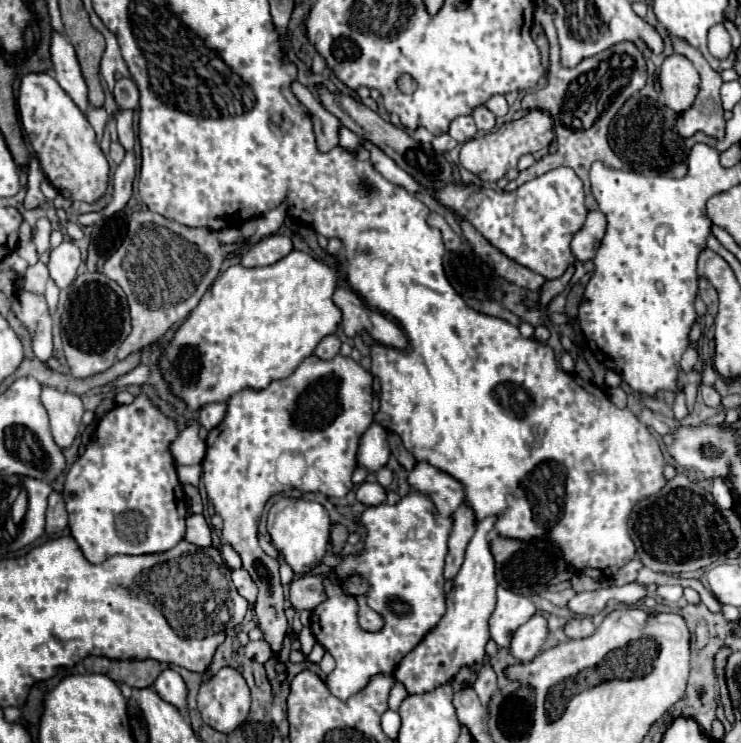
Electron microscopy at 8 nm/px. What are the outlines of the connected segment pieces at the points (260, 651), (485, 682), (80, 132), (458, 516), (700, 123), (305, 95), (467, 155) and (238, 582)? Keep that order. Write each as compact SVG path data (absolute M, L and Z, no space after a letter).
M258 640L258 642L248 642L246 644L246 656L264 664L266 660L270 660L270 646L264 642L264 640Z
M484 662L480 668L478 668L478 674L476 674L476 682L474 682L474 690L478 692L482 704L490 704L494 692L496 692L496 672L492 670L492 664Z
M48 72L26 74L20 82L18 110L34 152L40 156L46 178L56 190L70 190L72 200L94 202L108 186L108 160L102 154L94 130L84 112Z
M462 504L454 512L454 526L452 526L452 534L448 540L448 556L446 556L446 566L444 566L446 580L452 580L458 574L462 560L464 560L466 544L474 536L474 530L476 530L474 510L468 504Z
M670 36L670 40L672 40L674 50L676 50L678 54L684 54L684 56L694 64L694 68L698 70L698 74L700 74L700 78L702 78L702 82L700 82L700 92L698 92L694 104L692 104L688 110L680 112L678 118L676 118L676 132L678 132L682 138L690 138L690 136L696 134L696 132L708 132L708 136L712 136L712 138L722 138L722 136L724 136L724 116L722 116L724 110L722 110L722 104L720 104L720 86L722 86L720 74L718 74L718 72L706 62L706 58L704 58L694 46L690 46L686 40L674 38L674 36Z
M294 82L294 84L292 84L292 92L294 92L294 96L308 108L308 112L312 114L318 148L320 148L322 152L328 152L330 148L338 146L338 134L340 134L342 122L340 122L334 114L330 114L330 112L312 96L312 92L310 92L306 86L302 86L300 82Z
M530 110L526 112L520 120L504 124L498 132L490 132L482 138L472 138L468 140L462 150L460 150L460 164L474 172L478 178L496 182L516 170L516 162L524 154L534 154L542 148L548 148L550 142L554 140L554 130L552 130L552 118L544 110Z
M238 568L238 570L232 570L232 582L236 586L236 590L250 602L254 604L254 582L250 580L250 574L244 570L244 568Z

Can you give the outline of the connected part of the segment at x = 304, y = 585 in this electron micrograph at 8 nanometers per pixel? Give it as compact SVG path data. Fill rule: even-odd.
M300 576L300 580L292 580L288 596L296 610L314 610L322 602L322 578Z

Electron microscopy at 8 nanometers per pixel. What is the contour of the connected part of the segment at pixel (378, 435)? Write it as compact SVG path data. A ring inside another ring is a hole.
M374 422L362 434L356 462L358 462L358 466L364 466L368 472L376 474L382 466L386 466L388 458L390 458L390 446L386 440L386 430Z

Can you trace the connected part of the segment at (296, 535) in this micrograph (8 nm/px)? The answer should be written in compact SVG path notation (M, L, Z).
M280 498L268 512L268 534L272 538L272 546L282 554L288 566L296 574L304 574L312 566L320 564L322 556L326 554L326 544L330 540L330 518L326 508L318 502L308 502L302 498Z

